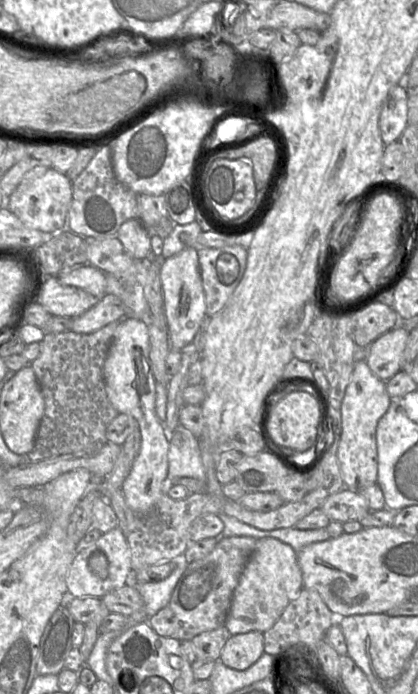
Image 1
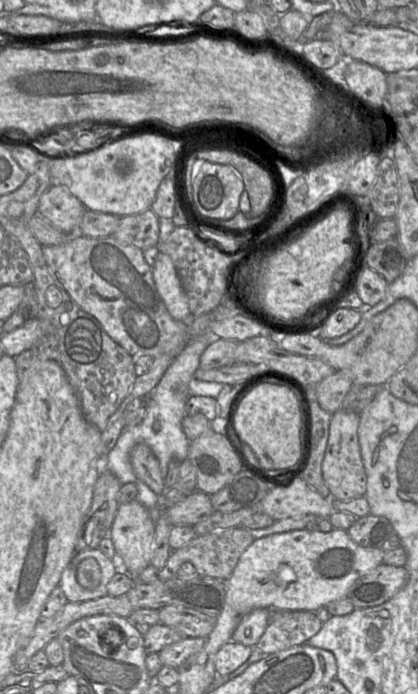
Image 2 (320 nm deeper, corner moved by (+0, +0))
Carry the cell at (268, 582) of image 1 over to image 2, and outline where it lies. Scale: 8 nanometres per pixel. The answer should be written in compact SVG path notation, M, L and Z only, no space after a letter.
M258 608L244 615L235 628L231 641L254 647L271 621L272 609Z

